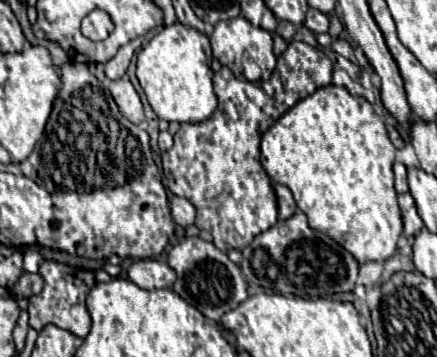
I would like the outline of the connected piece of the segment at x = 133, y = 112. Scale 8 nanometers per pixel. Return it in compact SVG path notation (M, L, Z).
M123 76L121 80L117 82L111 82L109 84L109 90L113 94L113 100L117 102L121 114L131 120L133 124L141 124L145 114L143 114L143 104L141 104L141 98L137 94L137 90L133 88L131 80L127 76Z

